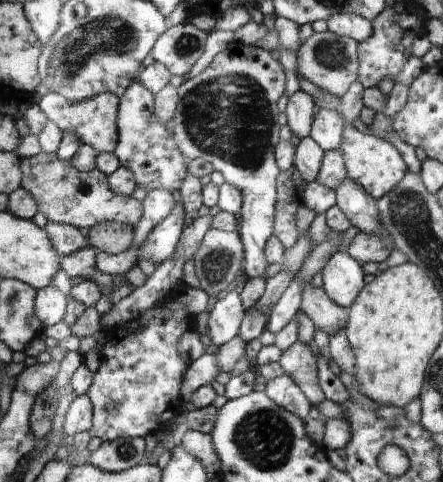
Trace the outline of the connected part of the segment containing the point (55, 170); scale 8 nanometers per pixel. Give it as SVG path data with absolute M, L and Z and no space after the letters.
M40 151L36 156L21 159L21 187L34 197L38 210L48 221L78 228L87 233L98 223L118 222L133 228L144 216L143 202L134 196L118 195L109 185L109 175L102 174L97 168L79 171L73 163L58 158L57 152Z

